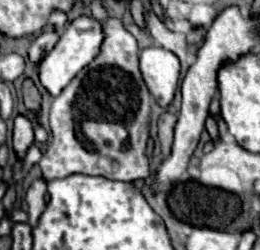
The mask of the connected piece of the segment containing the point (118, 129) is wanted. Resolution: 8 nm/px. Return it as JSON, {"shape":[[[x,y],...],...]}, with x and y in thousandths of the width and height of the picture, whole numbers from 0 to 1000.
{"shape":[[[415,76],[400,92],[400,132],[408,148],[385,220],[346,260],[331,260],[200,412],[192,436],[200,564],[154,636],[162,708],[138,716],[100,772],[115,908],[146,900],[146,876],[177,836],[169,788],[177,788],[177,732],[192,716],[238,716],[277,692],[315,692],[315,700],[385,700],[431,724],[523,724],[577,700],[577,668],[569,668],[577,644],[562,628],[562,572],[577,548],[577,372],[531,276],[538,196],[523,156],[469,108],[462,76]]]}

